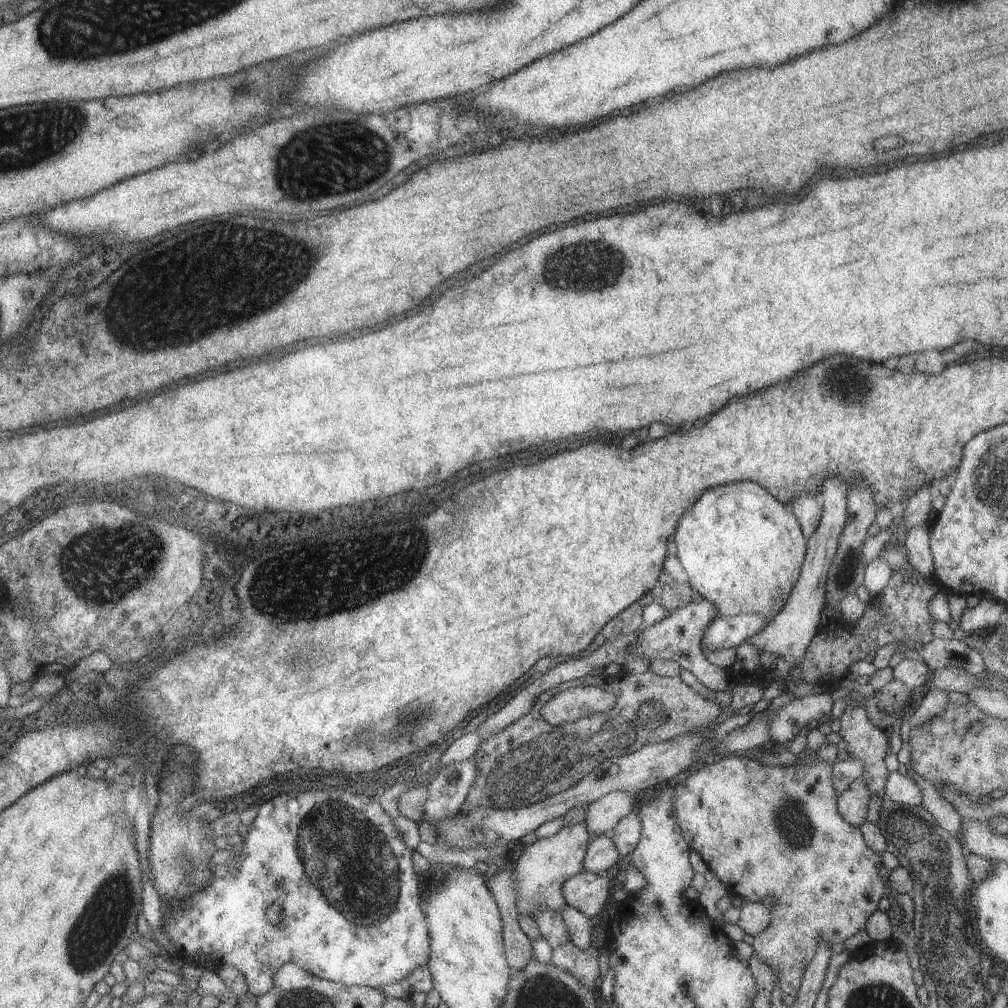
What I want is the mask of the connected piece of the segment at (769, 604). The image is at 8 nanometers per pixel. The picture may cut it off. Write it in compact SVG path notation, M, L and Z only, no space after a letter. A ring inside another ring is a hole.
M735 481L726 485L719 485L702 492L702 495L686 510L678 520L675 532L672 536L676 555L688 576L688 584L695 592L697 598L708 600L715 606L715 617L732 617L733 615L743 613L753 613L761 615L764 619L772 617L779 612L779 609L785 604L795 581L799 578L800 568L804 561L806 552L806 538L800 531L800 526L795 517L780 503L771 496L766 490L763 490L755 481Z

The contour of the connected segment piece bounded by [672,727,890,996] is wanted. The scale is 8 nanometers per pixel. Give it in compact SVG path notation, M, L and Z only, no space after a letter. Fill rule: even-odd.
M813 727L809 730L807 736L803 738L803 741L806 746L805 753L809 754L809 758L811 759L811 761L805 762L805 764L800 764L795 761L788 766L764 767L752 761L748 754L733 754L709 758L695 769L688 771L674 781L675 796L672 800L674 815L688 848L699 853L706 868L713 872L725 885L729 895L743 896L743 898L746 898L746 900L752 903L763 900L765 896L772 896L775 899L774 907L769 909L771 913L770 923L767 925L767 928L764 928L759 934L754 936L752 948L753 952L776 976L776 983L783 992L782 996L786 994L796 996L800 987L802 972L814 955L815 947L818 947L819 942L823 942L829 946L837 942L843 943L846 938L849 938L849 936L864 928L864 924L869 918L869 915L877 911L879 898L887 896L888 894L887 877L890 873L890 870L885 868L881 863L880 856L870 848L867 848L860 830L847 824L837 810L836 798L838 796L833 790L833 785L830 781L832 767L825 761L815 757L817 748L827 744L825 735Z

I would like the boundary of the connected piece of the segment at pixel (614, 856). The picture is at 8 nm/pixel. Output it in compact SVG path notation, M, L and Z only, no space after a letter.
M608 834L596 836L588 844L582 860L582 870L595 873L612 867L621 858Z

